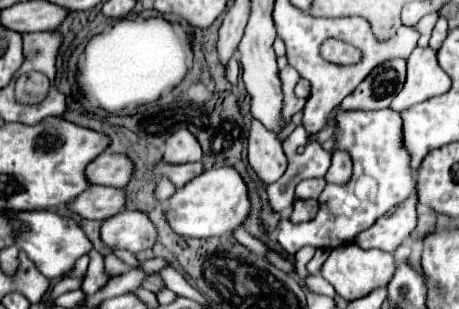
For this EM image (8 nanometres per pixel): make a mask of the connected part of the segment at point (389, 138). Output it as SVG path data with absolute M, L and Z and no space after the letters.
M391 108L373 112L337 112L337 150L349 152L353 160L353 176L343 186L325 186L321 194L321 210L313 220L303 224L291 224L291 220L285 218L279 220L277 242L287 254L295 256L303 246L335 248L351 244L361 230L373 226L379 216L415 192L409 154L403 148L401 124L401 114Z

